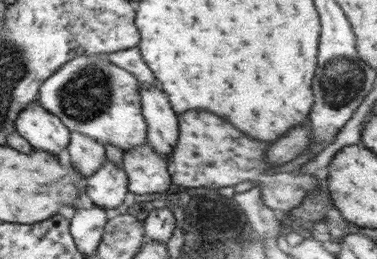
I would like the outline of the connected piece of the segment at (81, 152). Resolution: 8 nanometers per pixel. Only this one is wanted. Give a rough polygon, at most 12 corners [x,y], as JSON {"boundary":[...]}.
{"boundary":[[71,132],[66,148],[85,179],[107,159],[102,144]]}

